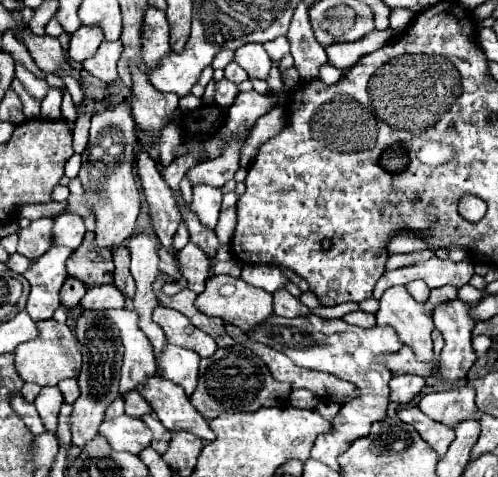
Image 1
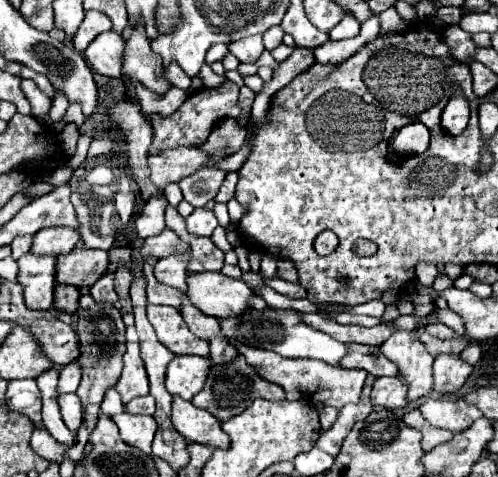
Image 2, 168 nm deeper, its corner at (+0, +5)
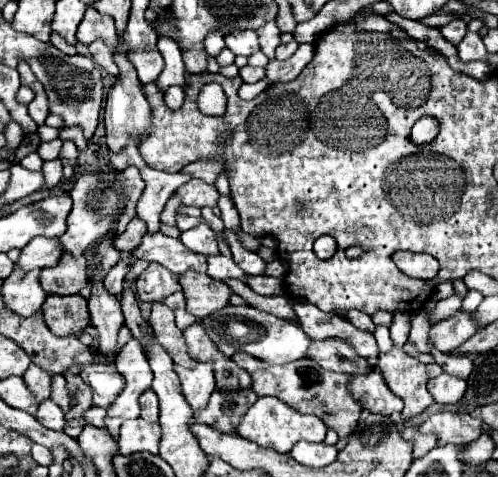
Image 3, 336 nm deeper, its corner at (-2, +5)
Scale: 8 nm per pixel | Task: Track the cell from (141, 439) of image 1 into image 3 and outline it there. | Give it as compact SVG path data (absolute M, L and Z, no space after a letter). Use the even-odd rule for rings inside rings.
M142 417L124 421L120 427L118 437L118 449L120 453L158 453L158 441L160 441L160 423L144 421Z

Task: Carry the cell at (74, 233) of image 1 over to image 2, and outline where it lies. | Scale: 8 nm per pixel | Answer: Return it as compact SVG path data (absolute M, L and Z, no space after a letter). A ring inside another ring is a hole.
M48 227L48 229L40 229L40 233L34 235L30 253L36 255L48 255L52 253L52 257L70 253L76 243L80 241L76 229L68 229L68 227Z

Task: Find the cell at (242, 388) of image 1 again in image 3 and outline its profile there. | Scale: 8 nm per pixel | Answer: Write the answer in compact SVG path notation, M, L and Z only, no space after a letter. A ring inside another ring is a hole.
M214 389L208 405L194 411L194 419L206 425L214 425L214 429L220 429L222 433L234 433L238 421L256 399L258 395L254 393L254 389Z

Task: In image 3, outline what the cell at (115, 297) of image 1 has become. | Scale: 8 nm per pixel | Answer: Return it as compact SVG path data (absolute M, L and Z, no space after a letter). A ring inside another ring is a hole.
M120 265L112 267L112 269L108 271L108 275L104 277L104 281L102 281L104 287L106 287L106 291L112 293L112 295L122 293L122 287L124 287L124 275L126 275L126 269L124 269L124 267L120 267Z

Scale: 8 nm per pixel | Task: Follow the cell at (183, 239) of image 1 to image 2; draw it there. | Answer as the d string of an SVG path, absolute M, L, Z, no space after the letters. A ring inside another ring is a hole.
M164 229L160 235L148 237L140 249L142 257L152 255L156 259L168 257L172 253L184 253L184 249L188 249L188 243L180 241L180 237L176 233L172 233L170 229Z

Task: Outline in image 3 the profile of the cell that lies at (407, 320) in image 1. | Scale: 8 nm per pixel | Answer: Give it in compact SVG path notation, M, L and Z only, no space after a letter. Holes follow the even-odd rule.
M394 345L388 353L378 355L378 367L392 393L404 401L402 419L422 413L434 403L426 389L428 371L426 365L404 353L402 347Z

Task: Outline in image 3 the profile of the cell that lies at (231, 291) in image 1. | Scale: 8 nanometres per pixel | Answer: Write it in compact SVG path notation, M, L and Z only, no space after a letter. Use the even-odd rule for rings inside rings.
M186 271L178 277L186 295L186 309L198 319L204 319L230 303L230 287L224 281L212 279L204 273Z

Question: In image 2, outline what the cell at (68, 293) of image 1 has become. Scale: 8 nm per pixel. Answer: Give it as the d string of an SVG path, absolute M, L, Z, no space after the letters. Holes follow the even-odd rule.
M56 285L56 305L54 309L58 309L60 313L76 313L78 311L78 299L80 299L80 291L76 287L70 285Z

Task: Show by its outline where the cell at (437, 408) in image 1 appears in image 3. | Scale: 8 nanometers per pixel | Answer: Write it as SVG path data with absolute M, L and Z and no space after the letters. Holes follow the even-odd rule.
M438 411L430 415L422 425L422 433L436 433L438 443L472 443L482 433L480 417L472 417L470 413L452 413L452 411Z

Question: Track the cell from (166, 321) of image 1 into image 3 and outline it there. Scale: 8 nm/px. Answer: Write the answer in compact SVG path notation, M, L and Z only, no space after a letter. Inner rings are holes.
M152 303L152 315L148 321L154 329L154 335L158 337L158 343L170 353L170 357L178 365L184 365L184 367L198 365L198 361L188 355L184 333L176 327L174 311L170 307L166 307L164 303Z

